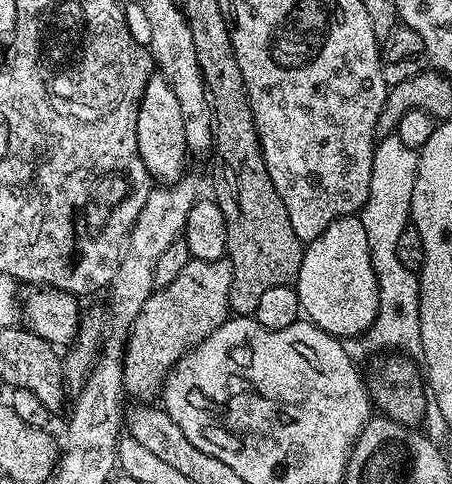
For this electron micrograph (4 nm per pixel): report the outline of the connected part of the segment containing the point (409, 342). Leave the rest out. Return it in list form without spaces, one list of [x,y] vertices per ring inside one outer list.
[[[386,136],[375,145],[374,163],[372,164],[372,180],[368,184],[368,200],[362,205],[360,217],[364,224],[364,232],[368,232],[368,246],[372,252],[372,264],[376,272],[379,291],[390,298],[411,298],[411,302],[386,302],[383,301],[378,307],[378,315],[373,326],[366,332],[364,338],[374,346],[390,346],[386,348],[397,348],[410,356],[421,355],[421,310],[417,299],[420,294],[420,278],[413,270],[409,270],[397,259],[396,244],[399,237],[408,227],[412,218],[412,207],[414,205],[414,186],[418,177],[418,151],[408,148],[404,140],[397,136]]]

